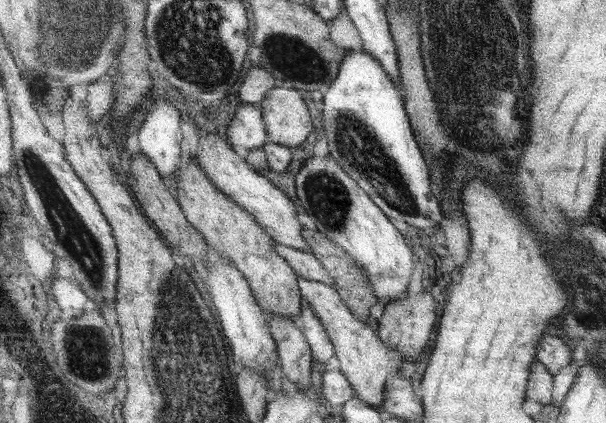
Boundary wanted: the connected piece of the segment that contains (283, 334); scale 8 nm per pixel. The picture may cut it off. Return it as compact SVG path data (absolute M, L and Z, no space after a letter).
M276 314L269 317L270 329L276 343L278 344L278 363L282 367L284 374L289 382L298 386L298 388L312 388L311 372L313 372L313 357L311 345L305 341L306 336L302 331L301 323L298 320L290 320L288 316Z

